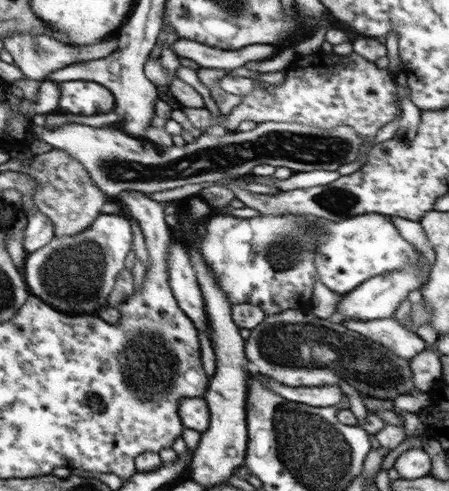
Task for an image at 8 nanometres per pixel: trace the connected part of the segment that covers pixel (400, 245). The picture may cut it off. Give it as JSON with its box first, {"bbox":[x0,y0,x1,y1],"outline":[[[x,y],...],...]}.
{"bbox":[301,214,419,295],"outline":[[[361,214],[338,222],[301,215],[307,224],[325,228],[325,237],[319,242],[314,257],[317,276],[332,292],[346,295],[365,280],[390,270],[411,268],[419,262],[415,248],[401,235],[390,216]]]}

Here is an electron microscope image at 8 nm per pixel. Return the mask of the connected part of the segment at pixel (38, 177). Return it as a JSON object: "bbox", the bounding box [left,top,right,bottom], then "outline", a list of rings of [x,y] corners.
{"bbox":[27,148,112,237],"outline":[[[53,148],[50,153],[34,156],[27,173],[37,182],[33,200],[37,209],[53,222],[54,237],[74,236],[86,231],[101,215],[102,206],[112,199],[104,189],[94,184],[82,162],[70,157],[64,150]]]}

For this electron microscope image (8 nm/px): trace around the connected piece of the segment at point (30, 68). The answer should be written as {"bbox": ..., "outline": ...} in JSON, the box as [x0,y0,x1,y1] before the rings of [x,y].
{"bbox":[3,32,118,81],"outline":[[[11,32],[3,38],[3,45],[14,59],[14,64],[28,80],[44,81],[49,74],[65,66],[83,62],[83,60],[96,60],[104,58],[107,54],[118,48],[117,35],[102,41],[102,44],[88,44],[84,47],[74,47],[48,35],[28,34],[27,32]]]}

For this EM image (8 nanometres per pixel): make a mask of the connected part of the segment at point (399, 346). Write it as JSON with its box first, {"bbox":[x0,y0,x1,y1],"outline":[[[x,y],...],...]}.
{"bbox":[344,318,426,360],"outline":[[[383,318],[376,320],[344,320],[346,328],[367,336],[372,342],[381,344],[390,353],[411,360],[426,348],[424,340],[416,332],[407,329],[397,320]]]}

